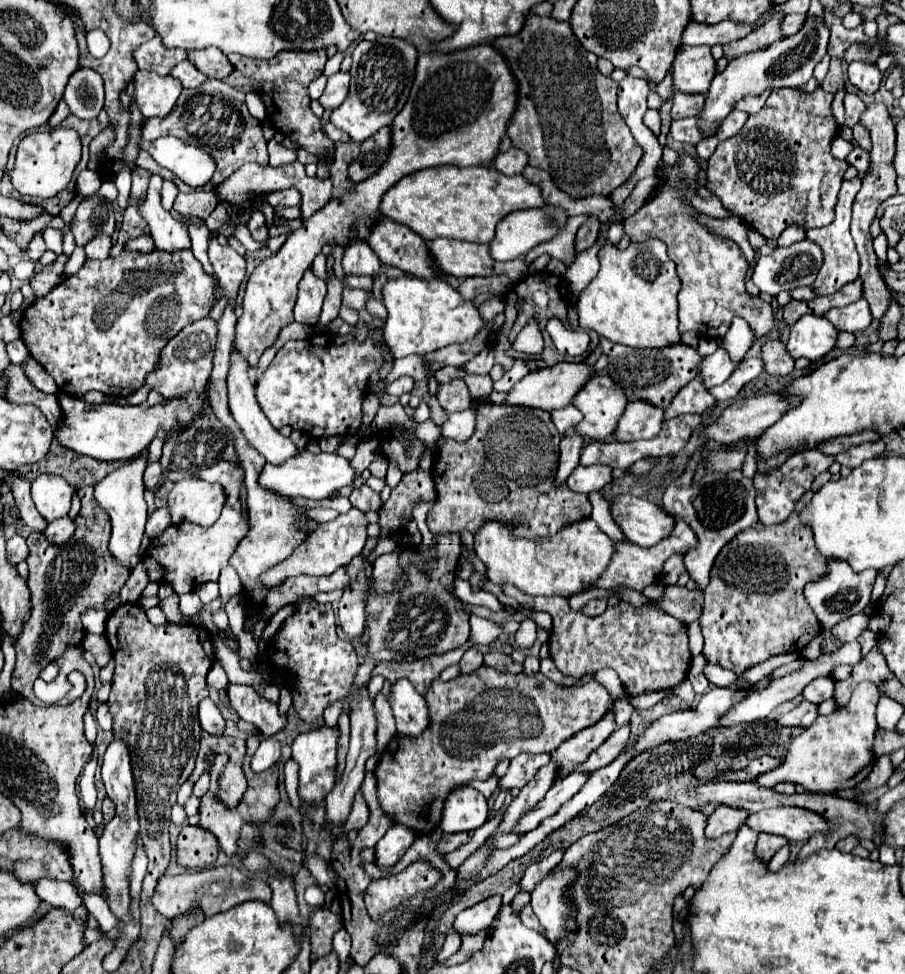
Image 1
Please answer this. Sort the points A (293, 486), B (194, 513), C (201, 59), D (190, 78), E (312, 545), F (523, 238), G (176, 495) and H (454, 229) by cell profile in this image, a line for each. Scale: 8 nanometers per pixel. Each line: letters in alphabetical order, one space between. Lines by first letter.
A
B G
C
D
E
F
H

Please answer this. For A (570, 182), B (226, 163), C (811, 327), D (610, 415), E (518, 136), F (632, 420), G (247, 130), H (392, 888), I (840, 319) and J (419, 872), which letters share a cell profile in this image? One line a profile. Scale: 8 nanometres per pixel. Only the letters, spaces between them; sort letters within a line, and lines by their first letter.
A E
B G
C
D
F
H J
I

